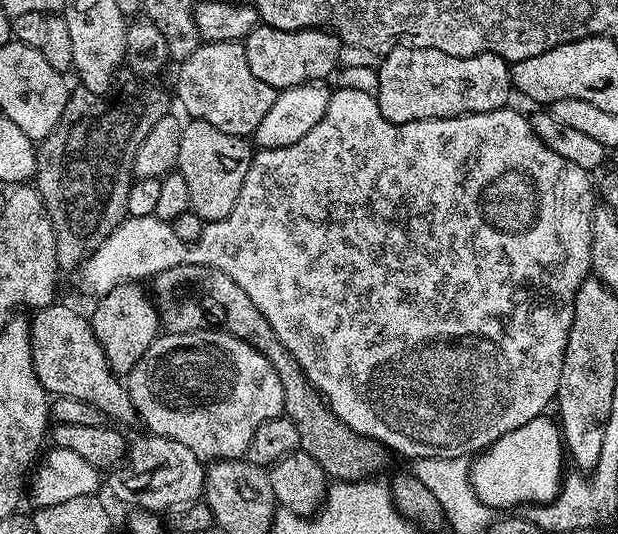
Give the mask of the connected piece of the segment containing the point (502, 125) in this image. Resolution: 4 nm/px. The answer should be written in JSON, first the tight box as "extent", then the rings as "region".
{"extent":[79,88,595,459],"region":[[[334,88],[329,95],[327,115],[323,115],[323,119],[319,119],[319,123],[315,123],[315,127],[311,127],[311,131],[307,131],[307,135],[303,135],[303,139],[299,139],[299,143],[291,143],[291,147],[257,149],[254,152],[251,167],[247,171],[247,179],[243,179],[243,191],[239,191],[239,199],[235,199],[235,207],[231,207],[231,215],[227,215],[218,221],[208,222],[197,241],[190,243],[179,239],[179,235],[175,235],[172,224],[168,221],[161,221],[158,217],[129,217],[122,221],[121,225],[111,235],[107,235],[107,239],[103,239],[103,243],[98,249],[93,250],[85,258],[80,266],[79,274],[81,273],[82,283],[94,295],[100,295],[109,293],[120,285],[144,282],[144,277],[152,279],[158,273],[167,271],[171,267],[179,267],[180,265],[210,265],[215,267],[219,271],[223,271],[223,275],[235,279],[235,283],[239,283],[239,287],[243,287],[243,291],[247,291],[247,299],[251,299],[251,303],[255,303],[255,307],[259,307],[263,319],[267,319],[267,323],[271,323],[279,343],[283,343],[283,347],[287,347],[287,351],[291,351],[291,355],[299,363],[299,367],[307,375],[307,379],[311,382],[313,388],[325,398],[326,405],[334,415],[343,419],[343,423],[347,427],[351,427],[351,431],[355,431],[364,437],[370,437],[372,441],[380,441],[388,450],[393,452],[394,449],[395,452],[402,453],[405,457],[413,457],[412,459],[469,457],[480,453],[482,449],[488,449],[491,443],[495,443],[495,439],[507,435],[507,431],[515,431],[515,427],[523,427],[523,423],[531,423],[531,419],[542,416],[548,410],[545,408],[548,405],[550,408],[554,404],[559,387],[559,375],[563,371],[563,355],[575,315],[575,295],[581,284],[585,282],[586,277],[590,276],[593,263],[591,247],[593,246],[595,181],[594,178],[592,181],[589,177],[592,176],[583,167],[563,159],[563,155],[555,155],[555,151],[551,151],[551,147],[544,145],[539,139],[539,135],[535,135],[528,116],[524,112],[522,114],[516,113],[513,107],[496,109],[486,113],[464,113],[461,117],[435,117],[431,121],[412,121],[411,123],[396,125],[387,119],[383,119],[383,115],[377,106],[377,98],[372,92],[364,93],[361,89]]]}

